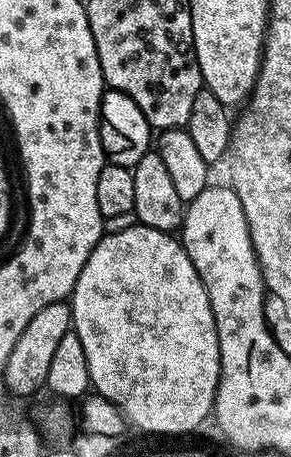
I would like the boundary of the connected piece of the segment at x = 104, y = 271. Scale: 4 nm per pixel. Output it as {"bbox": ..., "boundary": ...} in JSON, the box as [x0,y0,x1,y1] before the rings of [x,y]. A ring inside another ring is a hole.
{"bbox":[68,224,220,434],"boundary":[[[141,224],[133,225],[126,226],[123,230],[114,230],[111,234],[110,231],[103,233],[96,248],[92,248],[92,256],[88,256],[88,264],[84,264],[74,285],[74,292],[68,299],[72,330],[80,336],[80,344],[84,344],[84,357],[88,359],[88,376],[93,393],[112,400],[112,404],[120,408],[120,412],[133,429],[135,426],[146,434],[186,434],[189,430],[196,429],[205,418],[211,417],[220,380],[220,344],[212,304],[192,260],[188,260],[188,252],[182,247],[181,241],[173,233]]]}

